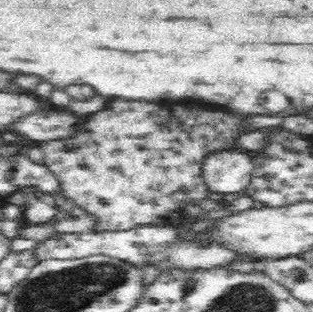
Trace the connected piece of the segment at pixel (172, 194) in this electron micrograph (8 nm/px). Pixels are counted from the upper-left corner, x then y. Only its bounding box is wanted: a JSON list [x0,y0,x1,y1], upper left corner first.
[40,100,248,230]

